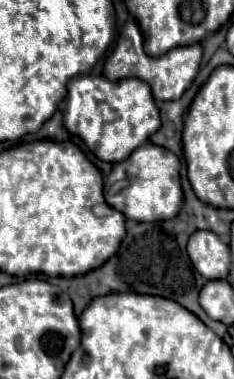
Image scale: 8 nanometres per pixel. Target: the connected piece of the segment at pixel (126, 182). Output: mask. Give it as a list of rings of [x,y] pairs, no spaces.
[[[143,143],[139,149],[135,149],[135,153],[131,153],[131,157],[127,157],[127,161],[113,165],[113,171],[105,179],[105,201],[135,221],[171,219],[177,215],[183,201],[179,169],[181,163],[169,149]]]

